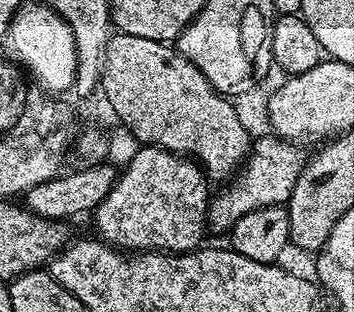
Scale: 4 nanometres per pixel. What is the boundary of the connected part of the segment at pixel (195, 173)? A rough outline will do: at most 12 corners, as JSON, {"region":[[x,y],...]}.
{"region":[[141,147],[92,214],[121,251],[189,253],[210,182],[192,157]]}

